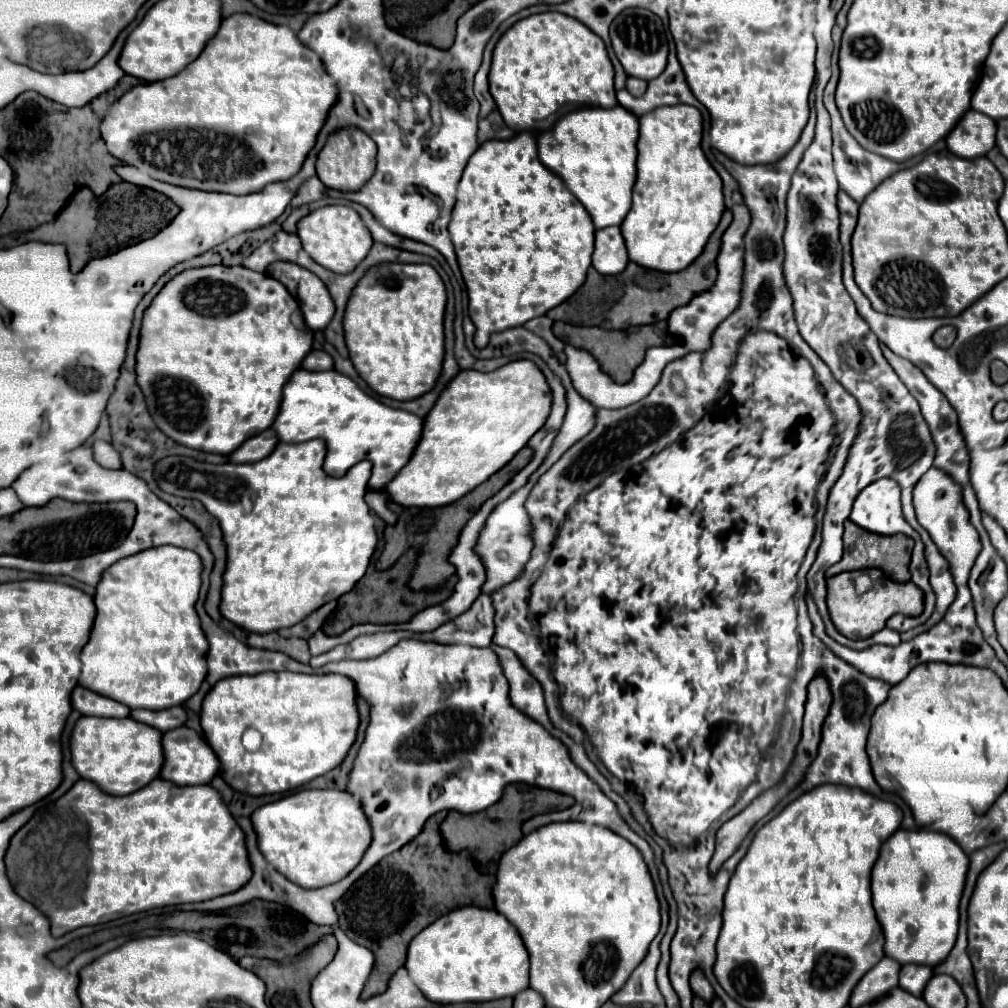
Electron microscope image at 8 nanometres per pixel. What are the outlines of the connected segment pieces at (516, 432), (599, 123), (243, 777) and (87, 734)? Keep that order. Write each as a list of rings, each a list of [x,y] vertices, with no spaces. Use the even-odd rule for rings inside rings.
[[[514,360],[504,366],[500,366],[494,372],[478,372],[478,370],[462,370],[458,372],[452,382],[440,392],[438,400],[430,408],[430,412],[424,418],[422,436],[402,468],[402,472],[396,474],[394,480],[386,484],[382,490],[390,502],[400,506],[446,506],[454,500],[462,498],[470,490],[474,490],[478,484],[482,484],[486,478],[490,478],[494,472],[498,472],[504,464],[508,464],[514,454],[526,446],[530,436],[538,432],[550,412],[552,394],[546,384],[544,374],[538,370],[538,366],[530,360]]]
[[[622,106],[614,108],[580,108],[564,114],[554,126],[538,134],[538,156],[540,162],[560,176],[568,190],[584,204],[592,216],[596,228],[622,224],[632,206],[632,186],[636,180],[636,140],[638,140],[638,118],[630,116]]]
[[[262,672],[262,674],[254,674],[254,676],[232,676],[232,678],[224,678],[220,682],[216,682],[216,686],[212,686],[212,690],[204,696],[202,700],[202,710],[200,710],[200,726],[204,732],[204,738],[208,742],[208,746],[214,750],[218,764],[220,764],[220,776],[222,780],[244,794],[250,796],[262,796],[262,794],[276,794],[276,792],[286,792],[286,790],[294,790],[322,774],[326,774],[328,770],[336,768],[342,758],[346,756],[346,752],[350,750],[354,738],[356,738],[356,728],[358,728],[358,712],[356,712],[356,692],[354,692],[354,682],[346,676],[338,676],[338,674],[324,674],[324,676],[316,676],[316,674],[296,674],[296,672]]]
[[[82,716],[70,734],[72,766],[80,778],[94,782],[106,794],[130,794],[158,776],[164,762],[160,736],[162,732],[154,732],[154,728],[146,728],[136,720]]]

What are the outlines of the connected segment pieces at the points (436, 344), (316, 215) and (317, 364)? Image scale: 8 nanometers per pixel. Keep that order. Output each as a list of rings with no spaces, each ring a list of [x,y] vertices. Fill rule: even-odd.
[[[402,262],[366,270],[346,304],[344,340],[356,372],[374,392],[412,400],[434,386],[444,356],[444,306],[444,282],[430,264],[410,264],[410,278]]]
[[[324,206],[306,214],[298,222],[296,234],[302,240],[302,248],[312,256],[312,260],[338,274],[352,272],[356,264],[366,256],[372,244],[372,236],[364,226],[362,218],[358,216],[356,210],[348,206]]]
[[[312,350],[302,360],[302,368],[304,370],[330,370],[334,368],[334,362],[324,350]]]

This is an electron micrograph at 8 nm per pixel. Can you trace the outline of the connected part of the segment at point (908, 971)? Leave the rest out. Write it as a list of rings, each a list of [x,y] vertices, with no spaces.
[[[906,964],[900,968],[900,988],[914,996],[922,996],[926,982],[932,978],[932,968],[922,968],[918,964]]]

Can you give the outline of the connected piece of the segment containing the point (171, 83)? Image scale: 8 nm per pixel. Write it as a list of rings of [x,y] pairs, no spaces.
[[[232,14],[228,18],[222,20],[218,32],[214,38],[208,40],[206,48],[202,50],[202,54],[190,62],[182,72],[178,72],[172,78],[160,80],[160,82],[150,82],[150,84],[138,84],[134,88],[130,88],[124,96],[120,96],[106,112],[106,118],[100,124],[100,136],[108,146],[108,152],[118,158],[120,162],[124,162],[126,166],[136,168],[142,174],[148,174],[160,182],[168,182],[174,186],[182,186],[182,188],[194,188],[194,190],[206,190],[206,192],[224,192],[224,194],[250,194],[250,192],[258,192],[262,190],[266,184],[272,182],[282,182],[292,178],[306,154],[312,150],[316,136],[322,128],[322,122],[326,118],[328,108],[336,102],[336,92],[332,82],[328,80],[328,74],[322,72],[324,66],[318,60],[318,56],[314,52],[310,52],[296,36],[296,32],[292,32],[288,26],[276,26],[276,24],[268,24],[256,16],[250,14]]]

